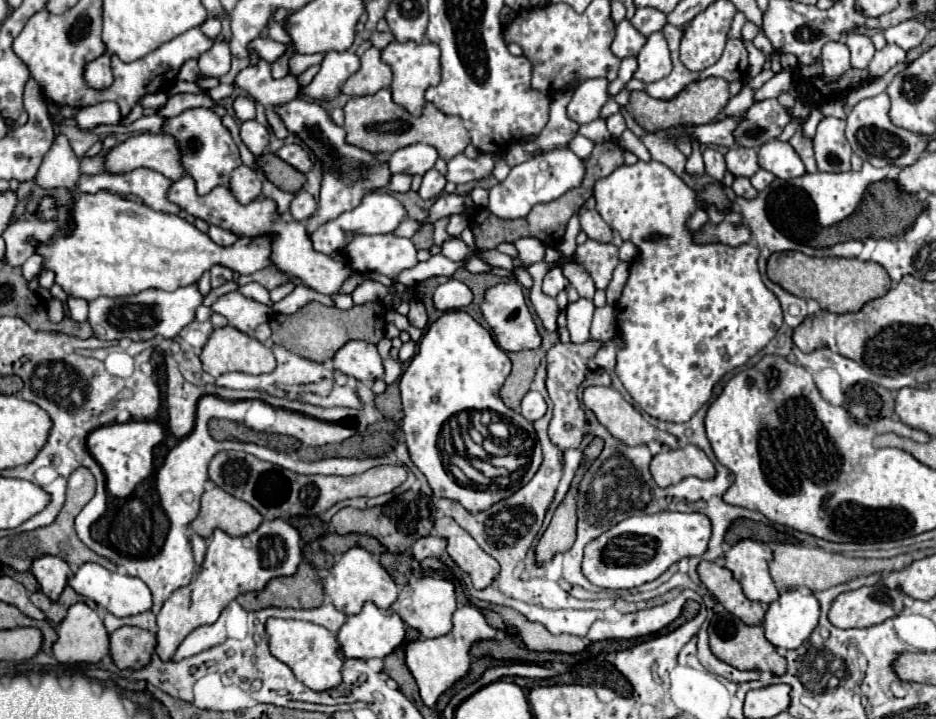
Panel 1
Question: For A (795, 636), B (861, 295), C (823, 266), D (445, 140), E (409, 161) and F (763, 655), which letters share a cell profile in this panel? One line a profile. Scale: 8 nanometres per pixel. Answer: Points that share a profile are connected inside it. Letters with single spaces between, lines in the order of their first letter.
A
B C
D
E
F

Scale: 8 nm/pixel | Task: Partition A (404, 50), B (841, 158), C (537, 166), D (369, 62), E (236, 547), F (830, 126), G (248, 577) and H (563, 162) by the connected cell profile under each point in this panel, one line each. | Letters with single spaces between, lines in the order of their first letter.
A
B F
C H
D
E G

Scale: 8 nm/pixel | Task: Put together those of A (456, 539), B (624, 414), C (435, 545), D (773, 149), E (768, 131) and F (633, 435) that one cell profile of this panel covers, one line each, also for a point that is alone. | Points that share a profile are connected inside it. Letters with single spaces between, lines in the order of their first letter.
A
B F
C
D
E

